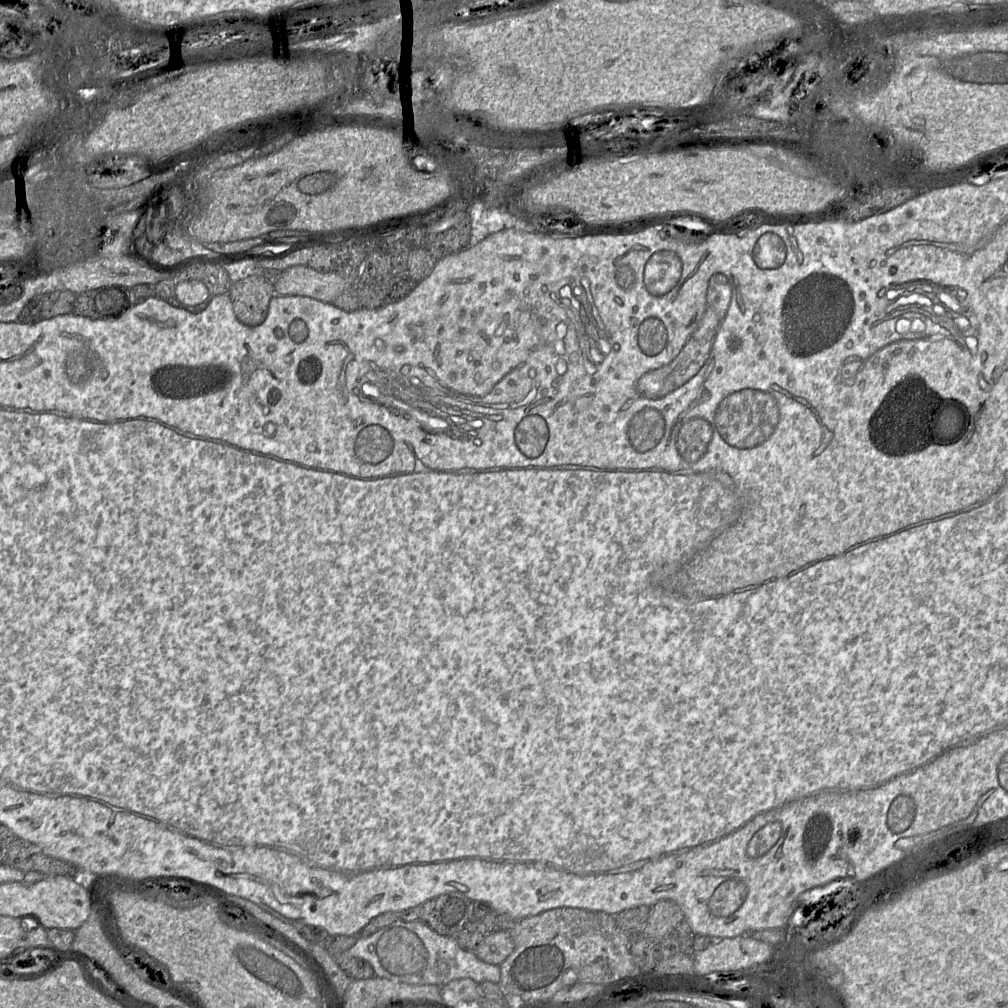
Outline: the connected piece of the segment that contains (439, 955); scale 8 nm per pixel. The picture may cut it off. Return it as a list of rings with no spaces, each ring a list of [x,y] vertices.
[[[398,920],[368,937],[358,937],[347,954],[367,961],[375,976],[395,982],[436,986],[461,978],[470,978],[477,983],[500,982],[500,965],[484,962],[475,952],[462,949],[454,937],[439,935],[420,920]]]

